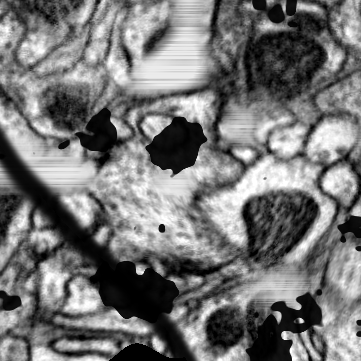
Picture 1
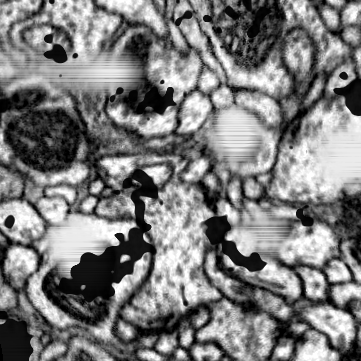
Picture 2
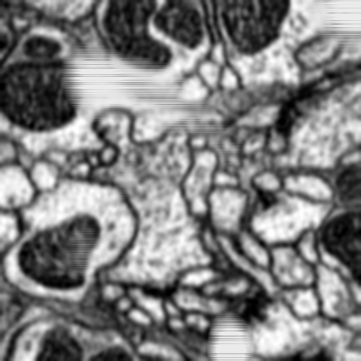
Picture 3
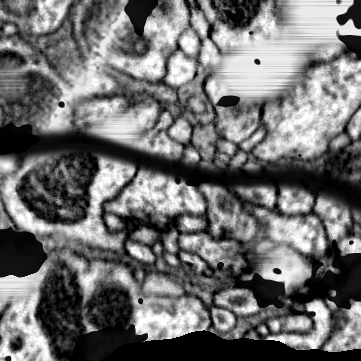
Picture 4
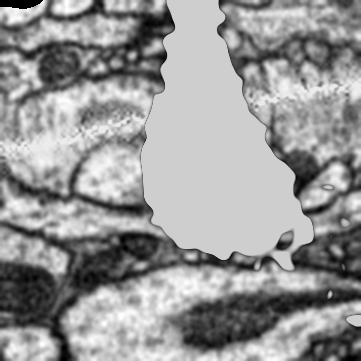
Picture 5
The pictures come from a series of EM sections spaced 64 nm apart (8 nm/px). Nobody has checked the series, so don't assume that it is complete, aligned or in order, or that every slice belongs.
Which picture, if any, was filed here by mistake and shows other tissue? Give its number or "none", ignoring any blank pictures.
5

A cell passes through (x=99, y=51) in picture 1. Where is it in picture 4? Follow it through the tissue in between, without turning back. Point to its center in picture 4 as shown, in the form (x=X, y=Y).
(x=209, y=55)

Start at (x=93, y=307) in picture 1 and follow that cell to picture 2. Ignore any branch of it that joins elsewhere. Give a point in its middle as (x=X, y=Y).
(x=314, y=355)

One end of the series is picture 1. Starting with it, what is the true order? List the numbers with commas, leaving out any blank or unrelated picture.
1, 2, 4, 3

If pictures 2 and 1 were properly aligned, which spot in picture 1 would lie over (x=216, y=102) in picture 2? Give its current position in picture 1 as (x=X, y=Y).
(x=93, y=63)

